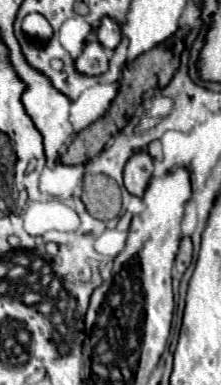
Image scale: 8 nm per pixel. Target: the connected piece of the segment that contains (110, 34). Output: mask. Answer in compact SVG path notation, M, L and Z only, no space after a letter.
M103 17L101 25L97 29L97 41L105 49L115 49L119 45L119 39L121 39L121 27L119 27L119 23L113 21L113 19L109 19L109 17Z

